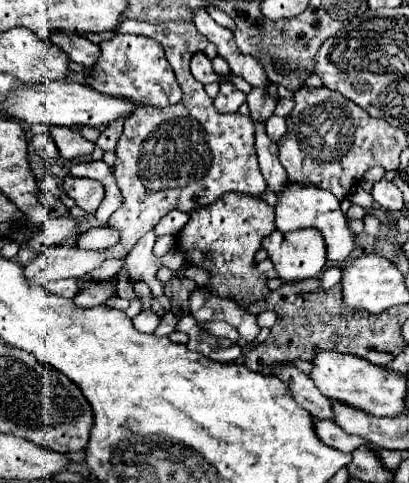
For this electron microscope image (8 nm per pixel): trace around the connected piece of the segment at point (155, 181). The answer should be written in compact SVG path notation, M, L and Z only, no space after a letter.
M123 20L119 22L119 26L115 28L115 32L119 34L139 34L139 36L147 36L157 40L163 50L165 56L175 72L175 78L183 90L183 98L179 104L171 106L171 108L147 108L147 106L139 106L139 110L135 110L127 120L125 120L125 130L119 138L117 150L115 150L115 166L113 166L113 174L117 178L117 186L121 190L123 196L123 204L109 216L107 225L111 228L119 230L123 236L123 242L119 242L119 248L109 248L107 252L95 252L95 250L79 250L79 248L67 248L67 246L55 246L51 250L47 250L45 254L37 256L35 260L31 260L27 266L23 266L23 274L29 280L31 286L45 286L47 282L59 280L59 278L83 278L83 274L95 270L101 266L101 262L107 256L125 256L131 252L131 248L137 244L137 240L149 232L167 212L171 210L181 210L181 212L193 212L201 206L211 204L213 200L217 200L219 196L223 196L225 192L245 192L245 194L261 194L267 190L267 184L261 176L259 164L257 164L257 154L255 154L255 128L251 124L249 116L243 116L239 112L235 114L219 114L215 112L213 100L207 96L207 92L203 90L203 84L197 82L191 76L191 70L187 68L191 56L199 50L205 50L207 46L207 38L203 34L199 34L199 30L193 24L175 24L175 22L167 22L167 24L147 24L147 22L135 22L135 20Z

